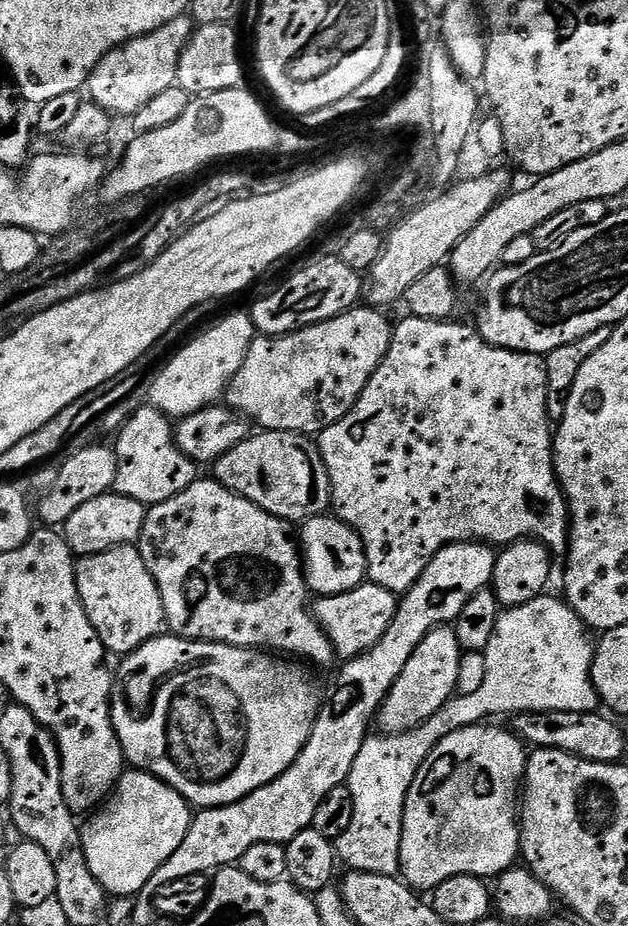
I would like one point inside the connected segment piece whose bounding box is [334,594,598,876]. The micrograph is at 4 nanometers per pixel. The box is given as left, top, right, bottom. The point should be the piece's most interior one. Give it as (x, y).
(539, 659)

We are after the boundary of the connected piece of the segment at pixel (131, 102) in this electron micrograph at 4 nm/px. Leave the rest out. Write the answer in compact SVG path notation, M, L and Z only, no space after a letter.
M191 15L170 18L166 26L158 26L158 30L148 32L145 36L134 36L112 52L107 52L100 59L100 64L88 75L86 92L89 92L91 103L102 106L113 117L130 118L146 102L151 102L162 90L170 90L176 84L178 62L182 58L182 50L190 42L194 31Z

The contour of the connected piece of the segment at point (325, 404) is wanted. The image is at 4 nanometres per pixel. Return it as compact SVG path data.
M355 306L340 316L332 317L326 321L320 321L317 324L310 325L308 328L298 329L297 332L291 332L285 336L266 336L257 335L253 340L250 350L246 354L246 358L242 362L242 366L238 370L238 374L228 384L226 393L227 407L233 412L239 412L241 416L247 418L253 425L259 426L261 429L270 432L298 432L301 434L319 434L327 430L330 426L334 426L334 422L338 422L348 411L360 401L360 396L366 390L366 386L370 382L370 378L374 374L374 370L378 370L378 366L384 361L384 355L388 352L388 347L392 341L393 325L388 325L388 320L383 316L383 311L377 310L375 307Z

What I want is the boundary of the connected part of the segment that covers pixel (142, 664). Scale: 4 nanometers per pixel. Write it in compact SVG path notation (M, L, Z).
M161 634L148 640L142 647L125 655L118 675L118 698L112 701L112 721L124 751L125 761L135 771L149 772L163 784L169 784L189 805L200 810L221 808L224 804L233 804L246 798L254 790L277 780L295 762L310 738L316 715L322 707L322 699L320 700L319 686L312 681L311 674L303 666L305 667L303 663L293 662L264 650L236 648L233 644L218 644L211 640L186 640L175 634Z

